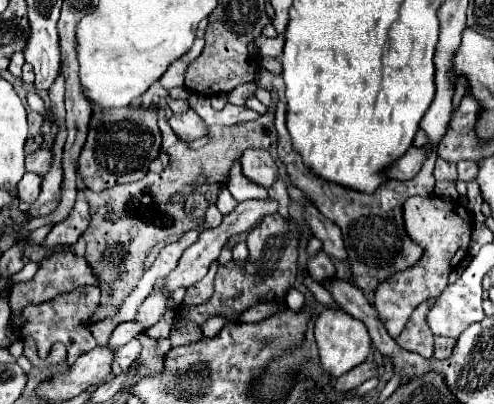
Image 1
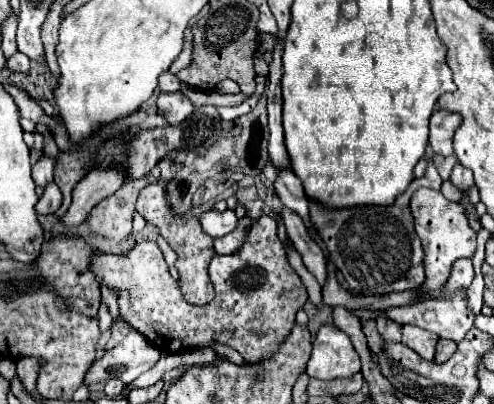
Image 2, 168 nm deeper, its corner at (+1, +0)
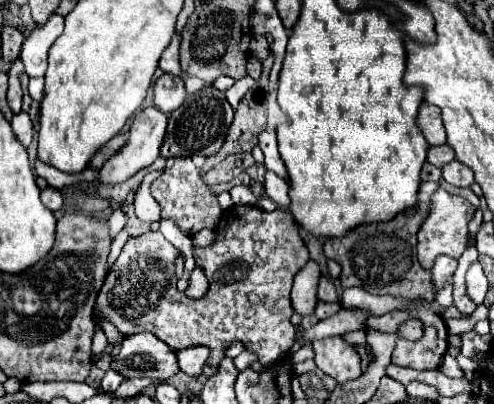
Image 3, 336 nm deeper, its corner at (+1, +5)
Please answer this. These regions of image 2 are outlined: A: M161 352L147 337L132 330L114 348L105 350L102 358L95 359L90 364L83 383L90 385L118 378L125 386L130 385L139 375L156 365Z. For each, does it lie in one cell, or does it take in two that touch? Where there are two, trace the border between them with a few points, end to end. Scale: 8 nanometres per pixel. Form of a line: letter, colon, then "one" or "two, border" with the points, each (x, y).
A: one

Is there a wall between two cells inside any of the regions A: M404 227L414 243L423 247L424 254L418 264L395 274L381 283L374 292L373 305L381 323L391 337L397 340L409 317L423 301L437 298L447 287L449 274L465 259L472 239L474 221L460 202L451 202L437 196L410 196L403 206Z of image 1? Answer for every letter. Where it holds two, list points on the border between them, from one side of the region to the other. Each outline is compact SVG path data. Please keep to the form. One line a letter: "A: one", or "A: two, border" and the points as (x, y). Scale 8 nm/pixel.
A: one

